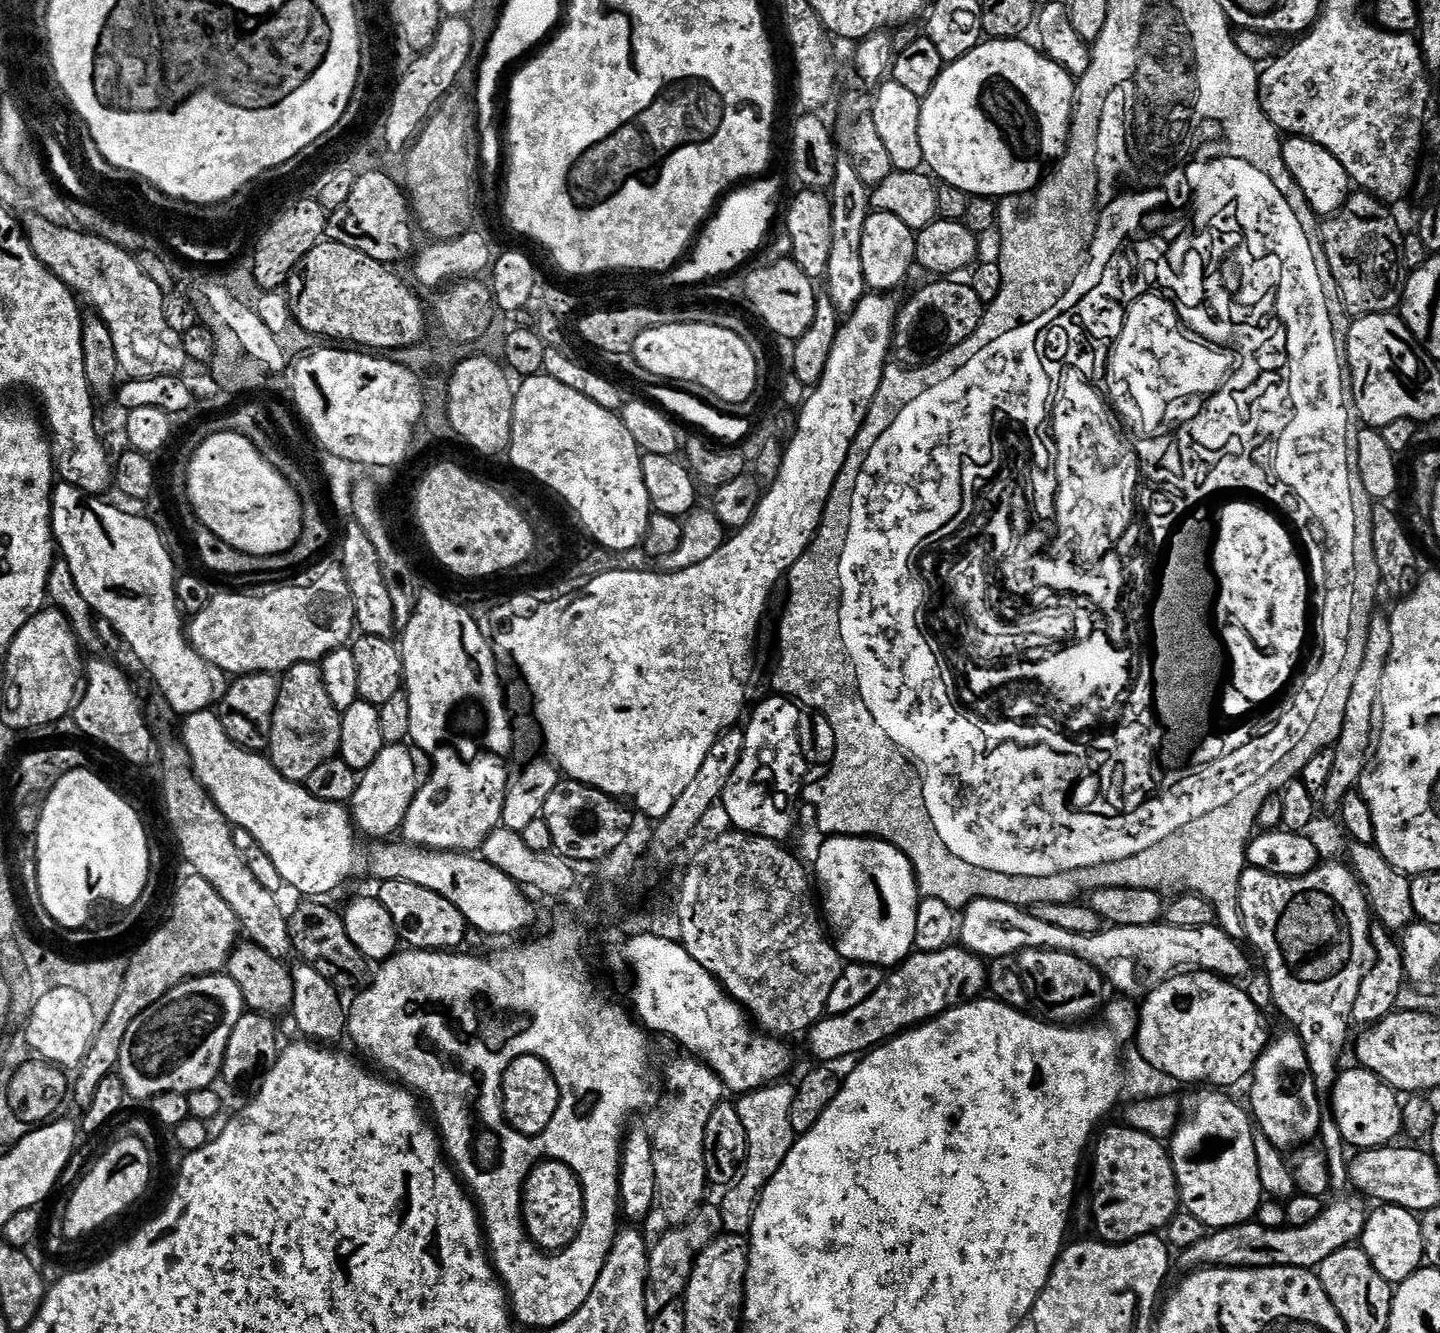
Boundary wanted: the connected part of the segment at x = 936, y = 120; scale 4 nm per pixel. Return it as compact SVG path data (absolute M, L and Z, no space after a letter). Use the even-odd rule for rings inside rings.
M1024 38L985 39L970 54L951 61L930 94L919 101L914 131L920 139L927 171L937 181L957 187L969 197L1023 196L1035 192L1049 165L1064 155L1077 81L1049 56L1032 48Z

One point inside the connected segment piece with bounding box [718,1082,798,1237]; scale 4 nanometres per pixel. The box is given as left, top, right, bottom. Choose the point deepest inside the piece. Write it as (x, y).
(765, 1113)

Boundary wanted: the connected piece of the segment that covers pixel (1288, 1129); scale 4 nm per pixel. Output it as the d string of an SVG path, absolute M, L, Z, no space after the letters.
M1292 1030L1286 1031L1269 1043L1255 1064L1250 1077L1248 1101L1257 1129L1281 1152L1296 1147L1299 1149L1319 1135L1323 1109L1317 1105L1312 1112L1308 1112L1317 1104L1319 1096L1300 1037Z

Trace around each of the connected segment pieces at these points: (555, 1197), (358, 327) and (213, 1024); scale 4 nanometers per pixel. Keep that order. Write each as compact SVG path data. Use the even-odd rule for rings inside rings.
M547 1159L533 1165L524 1184L521 1216L529 1240L545 1253L563 1251L576 1240L584 1224L584 1189L563 1161Z
M325 239L316 244L310 254L306 254L300 263L298 275L291 281L290 288L296 291L290 296L291 319L296 319L312 336L329 336L332 342L349 340L349 345L364 350L384 352L400 347L414 347L425 339L424 308L419 298L392 272L395 271L389 265L379 264L374 258L362 254L362 250L350 250L350 246Z
M226 974L199 976L174 986L126 1030L118 1075L134 1101L150 1102L163 1092L197 1092L213 1087L221 1075L226 1042L246 1009L242 990Z

